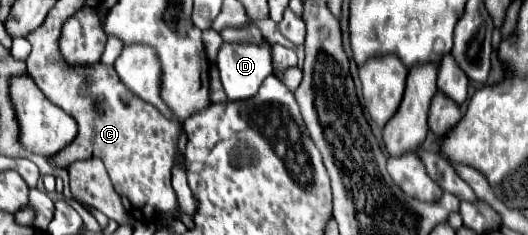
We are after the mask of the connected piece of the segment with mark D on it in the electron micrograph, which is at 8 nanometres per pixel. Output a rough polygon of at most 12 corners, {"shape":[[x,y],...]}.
{"shape":[[223,43],[229,101],[257,95],[271,75],[269,43]]}

